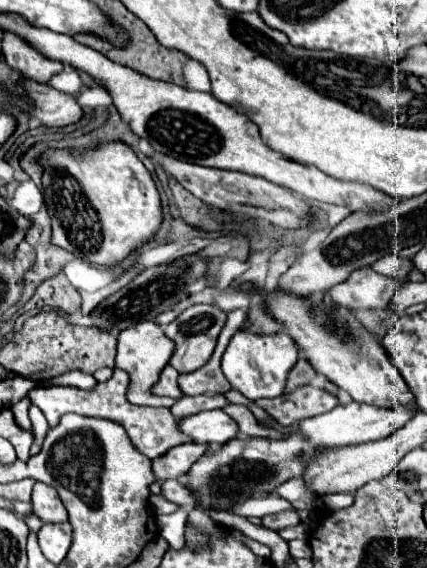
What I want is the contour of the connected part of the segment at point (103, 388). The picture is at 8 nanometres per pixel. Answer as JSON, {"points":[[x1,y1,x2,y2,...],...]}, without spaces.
{"points":[[114,369,114,375,106,383,98,383,96,391,82,391,76,387,34,387,28,391,28,397,34,405,40,407,44,417,48,419,50,427,56,427,60,423,60,417,66,413,78,413,84,417,100,417,114,421,122,425,130,437,130,441,168,441,168,443,186,443,188,437,180,435,176,429,176,419,166,407,142,407,142,405,132,405,126,399,128,391,128,373,122,369]]}

